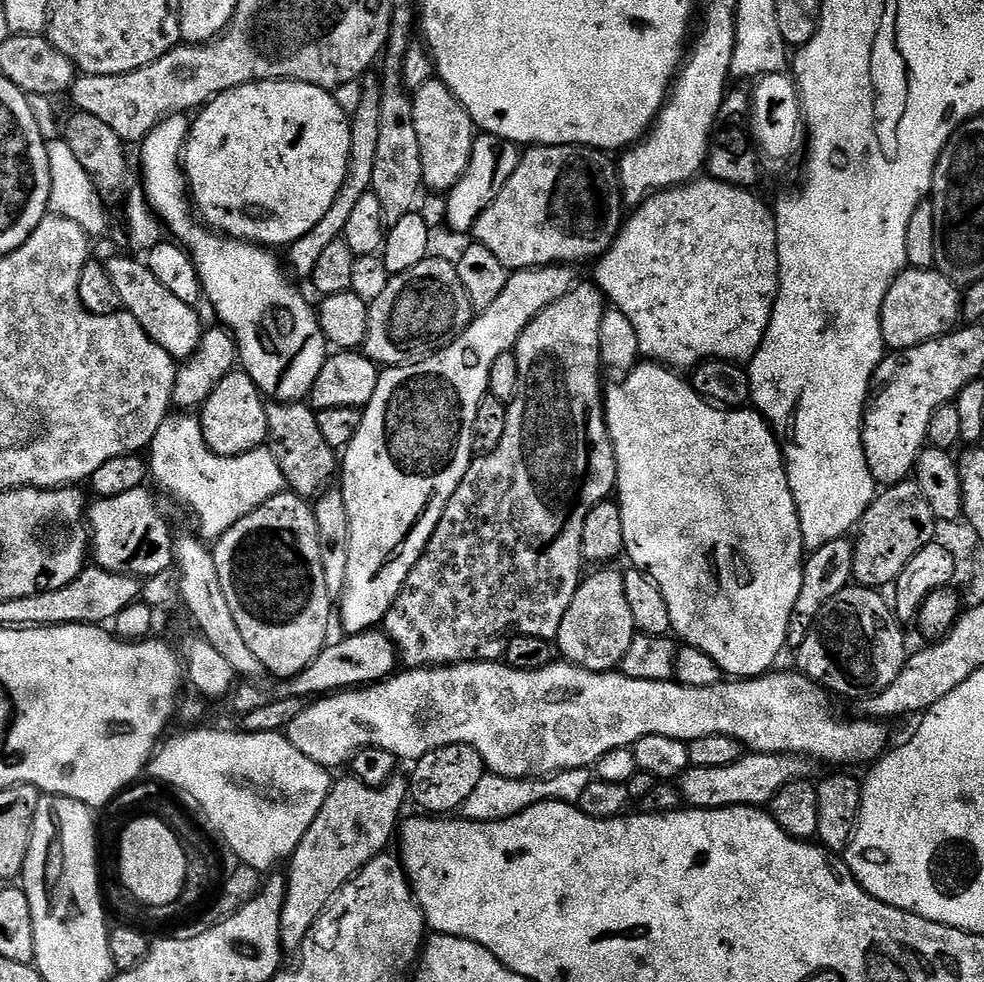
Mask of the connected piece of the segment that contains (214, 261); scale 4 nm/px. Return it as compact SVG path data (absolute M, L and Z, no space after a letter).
M187 115L167 116L158 126L154 126L154 130L150 130L150 134L139 145L140 168L144 171L144 199L156 213L161 225L167 231L169 228L177 236L173 237L192 255L192 261L198 270L203 299L212 303L212 308L220 319L217 321L236 337L238 360L243 372L254 378L258 390L269 401L282 404L303 401L311 397L318 370L322 370L324 361L330 355L330 345L324 337L317 309L292 285L293 277L282 267L281 257L279 260L272 253L275 251L259 244L249 244L246 240L233 240L232 237L205 226L194 215L194 205L189 199L188 181L182 163L189 127Z

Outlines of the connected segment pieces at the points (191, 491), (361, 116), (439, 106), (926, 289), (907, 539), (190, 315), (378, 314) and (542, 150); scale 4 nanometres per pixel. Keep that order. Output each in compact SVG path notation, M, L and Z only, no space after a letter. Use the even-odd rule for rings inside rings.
M169 414L166 419L162 422L162 426L158 426L158 434L154 434L154 438L152 439L152 443L150 445L150 453L152 452L152 460L150 456L150 476L154 481L157 480L158 483L161 484L162 487L165 488L166 491L169 492L170 495L173 496L174 499L177 500L180 504L185 504L186 507L189 508L190 511L196 515L196 520L200 523L200 532L199 535L203 537L205 541L215 542L220 539L220 536L226 534L228 530L236 522L242 520L242 518L246 518L248 514L250 514L254 510L258 510L260 506L264 502L266 502L270 498L274 498L275 495L278 495L280 492L285 491L286 485L284 482L284 475L282 474L282 470L278 466L278 462L274 458L274 454L267 448L255 448L253 452L247 452L246 454L242 454L241 456L219 456L218 454L214 454L214 450L210 450L210 446L206 446L206 438L202 434L202 426L200 425L199 415L196 414Z
M368 74L363 77L361 101L358 102L358 108L350 115L350 162L346 170L346 178L342 182L342 190L338 190L338 198L334 198L330 210L326 210L326 214L322 214L322 218L315 224L314 230L310 230L310 234L287 245L288 260L286 256L286 264L293 277L310 278L314 274L314 268L318 266L318 258L330 247L330 242L343 237L346 222L350 219L356 203L361 200L362 194L372 190L374 162L378 155L378 137L382 119L381 77L372 75Z
M438 78L415 89L414 130L418 134L418 147L422 150L422 178L424 188L432 194L447 194L466 174L466 166L472 157L472 144L477 133L470 114L458 102L458 98Z
M905 267L890 286L886 298L882 302L880 325L885 345L892 350L903 350L922 346L922 342L930 342L939 336L947 336L961 323L962 320L962 292L957 284L950 282L935 268Z
M915 479L887 485L865 510L855 529L853 581L877 590L884 590L887 584L888 587L895 585L910 558L914 558L922 546L937 539L936 527L938 521L934 510L930 510L930 502L926 502L926 494L922 494L922 486L918 486Z
M116 256L112 261L107 261L106 267L114 288L118 290L121 309L138 318L138 326L142 326L142 330L146 330L146 334L150 334L150 338L158 342L158 346L162 346L162 350L166 350L173 360L190 360L206 331L205 325L200 325L197 309L181 302L175 294L170 294L170 290L166 290L166 286L154 278L143 259L131 260L128 256Z
M429 256L427 260L418 262L418 266L410 266L410 270L389 275L387 279L388 285L376 297L371 297L368 329L362 345L363 355L369 356L377 366L395 368L431 356L434 352L441 352L454 343L474 319L470 294L466 294L466 286L462 286L462 278L458 278L456 265L442 258Z
M546 144L543 146L532 146L521 155L518 162L518 170L510 174L510 182L502 186L502 194L492 200L492 205L474 222L470 233L471 239L477 244L486 246L502 266L510 270L523 270L526 268L547 268L550 264L563 264L565 266L577 266L583 260L595 261L607 252L610 245L616 241L616 235L626 219L626 205L624 203L624 192L620 189L620 174L614 160L611 160L607 151L599 148L582 148L575 144Z

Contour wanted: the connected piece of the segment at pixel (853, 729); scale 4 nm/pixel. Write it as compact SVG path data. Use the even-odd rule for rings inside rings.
M476 660L474 662L466 662L465 664L444 664L440 668L409 668L397 671L389 676L387 680L381 680L378 684L369 684L363 688L345 690L313 699L309 703L308 708L302 710L302 714L298 714L298 718L294 718L294 722L290 722L286 735L288 741L294 746L294 750L302 750L302 754L306 754L306 758L310 758L310 762L318 762L318 766L329 770L337 770L336 768L342 767L343 764L345 767L353 756L359 754L362 748L390 750L390 754L394 754L397 761L404 762L404 760L408 760L407 762L415 762L421 760L426 754L430 754L430 750L438 750L442 746L465 744L474 750L478 750L478 754L482 754L484 767L491 775L505 776L515 780L547 778L555 776L558 772L574 770L575 768L591 769L600 761L602 754L610 754L610 750L618 750L619 748L631 748L633 744L636 744L650 734L662 734L666 738L678 738L685 742L697 740L698 738L706 738L710 734L726 734L730 738L737 740L739 744L743 744L745 749L754 752L778 754L779 756L785 754L789 756L802 756L811 758L813 761L825 760L828 764L864 764L863 766L868 766L884 755L889 747L889 725L887 723L867 718L843 720L842 717L835 716L828 709L832 704L833 697L825 689L821 688L819 684L815 684L813 680L809 680L807 676L796 670L791 670L792 672L776 671L772 670L765 675L755 678L736 678L728 682L732 684L721 682L709 688L691 688L690 686L682 686L676 683L675 679L663 680L662 682L642 682L638 678L630 678L624 675L619 670L591 672L585 668L579 668L576 664L569 664L567 662L553 662L542 666L542 670L518 670L517 668L512 668L506 662L494 660Z

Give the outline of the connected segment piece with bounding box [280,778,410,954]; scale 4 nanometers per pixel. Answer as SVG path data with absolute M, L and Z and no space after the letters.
M394 778L382 788L371 788L361 780L347 779L337 779L333 783L326 802L322 802L322 810L318 810L318 818L314 818L310 830L306 830L302 842L298 842L287 865L288 890L280 915L280 941L284 943L285 953L296 954L303 949L318 918L327 912L330 901L373 858L381 855L397 835L402 820L400 811L404 800L406 804L410 796L409 781Z

